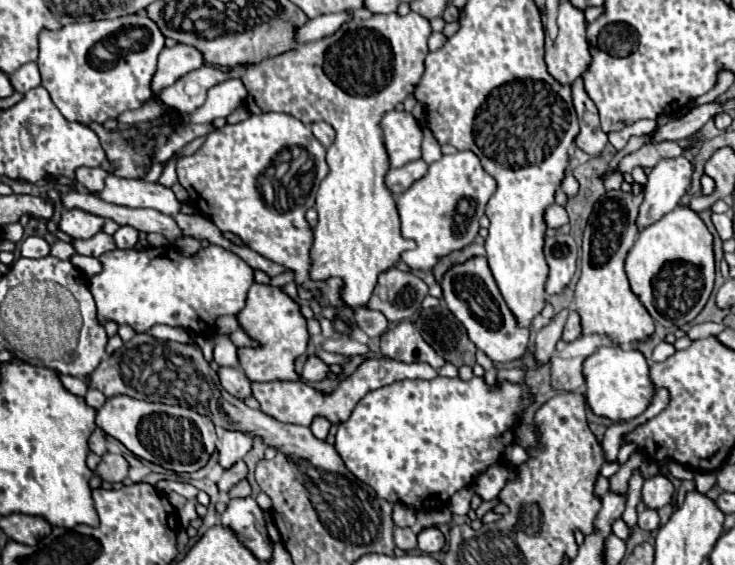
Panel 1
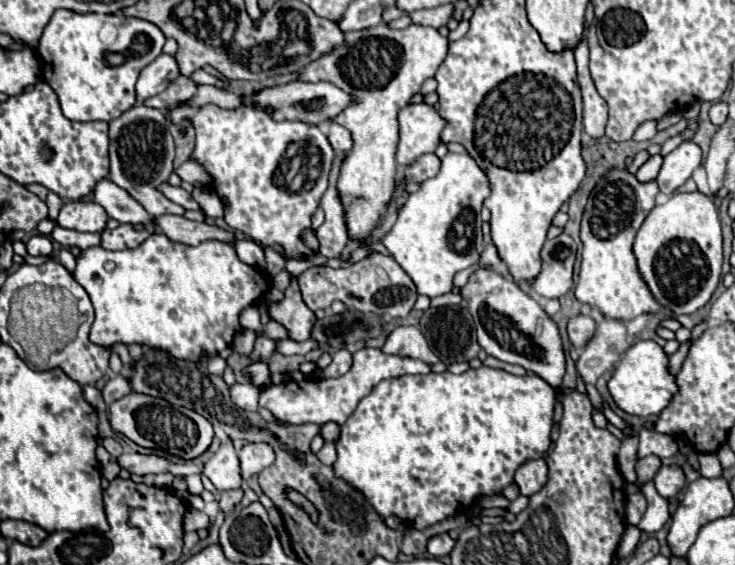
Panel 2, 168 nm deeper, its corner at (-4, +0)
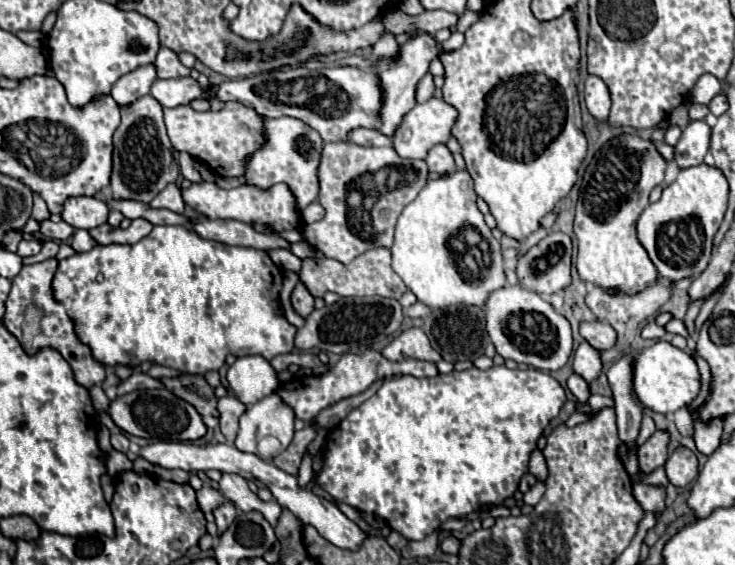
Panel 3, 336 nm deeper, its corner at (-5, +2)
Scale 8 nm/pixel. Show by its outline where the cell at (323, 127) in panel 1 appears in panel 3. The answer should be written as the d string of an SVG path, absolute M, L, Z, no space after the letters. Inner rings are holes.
M357 128L349 134L353 144L359 146L391 146L391 138L383 136L379 130L367 130L367 128Z

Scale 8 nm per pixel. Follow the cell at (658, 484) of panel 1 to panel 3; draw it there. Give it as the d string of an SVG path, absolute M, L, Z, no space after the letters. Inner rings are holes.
M677 448L669 460L665 462L665 470L669 476L669 482L675 486L687 486L697 476L697 456L689 448Z

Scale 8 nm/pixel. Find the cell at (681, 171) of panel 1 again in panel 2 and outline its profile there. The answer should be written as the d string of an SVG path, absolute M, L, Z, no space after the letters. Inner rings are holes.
M684 140L674 152L664 158L660 174L656 178L662 194L672 196L688 178L692 178L694 170L702 164L702 150L694 142Z

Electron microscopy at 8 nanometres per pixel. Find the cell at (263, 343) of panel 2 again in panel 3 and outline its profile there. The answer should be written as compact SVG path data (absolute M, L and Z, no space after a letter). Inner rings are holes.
M155 226L151 234L139 240L135 246L133 244L107 244L107 246L99 244L89 252L75 254L67 260L59 260L55 276L51 280L51 292L55 300L65 306L67 314L71 316L75 324L75 332L79 340L91 348L91 354L97 362L101 362L103 366L113 366L113 368L117 364L139 368L141 362L149 360L153 364L169 366L189 374L205 374L209 370L219 370L225 364L227 354L233 354L237 358L257 354L257 356L263 356L265 360L271 360L273 356L279 356L279 354L289 354L293 350L293 338L297 328L287 322L285 312L281 308L281 302L279 302L281 286L283 286L283 272L277 264L273 264L267 252L259 252L255 248L235 248L235 246L219 244L213 240L203 240L199 234L191 232L191 228L185 228L185 226Z

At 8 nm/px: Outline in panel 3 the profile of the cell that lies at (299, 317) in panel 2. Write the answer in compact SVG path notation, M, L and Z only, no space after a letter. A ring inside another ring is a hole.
M297 282L293 294L291 294L291 304L295 308L295 312L303 318L307 318L313 312L313 296L307 292L303 282Z

